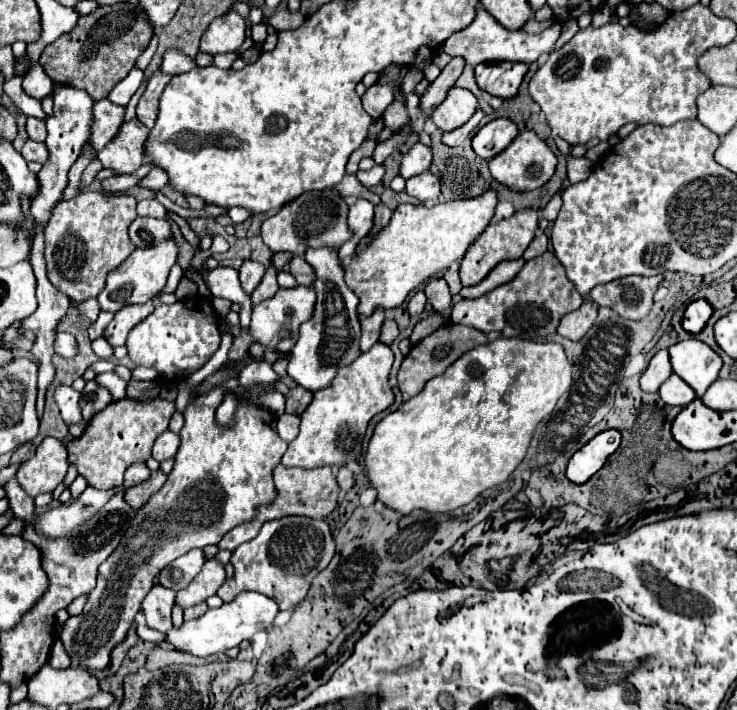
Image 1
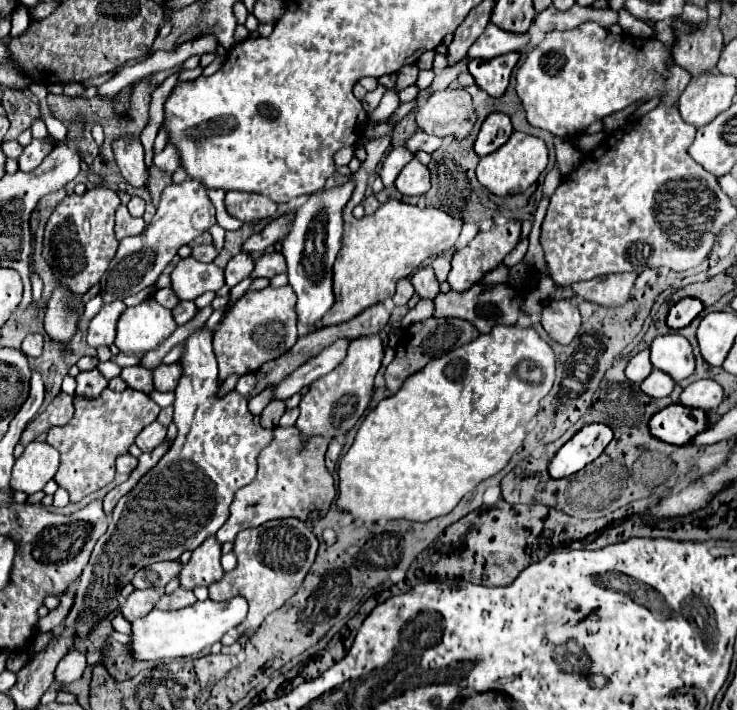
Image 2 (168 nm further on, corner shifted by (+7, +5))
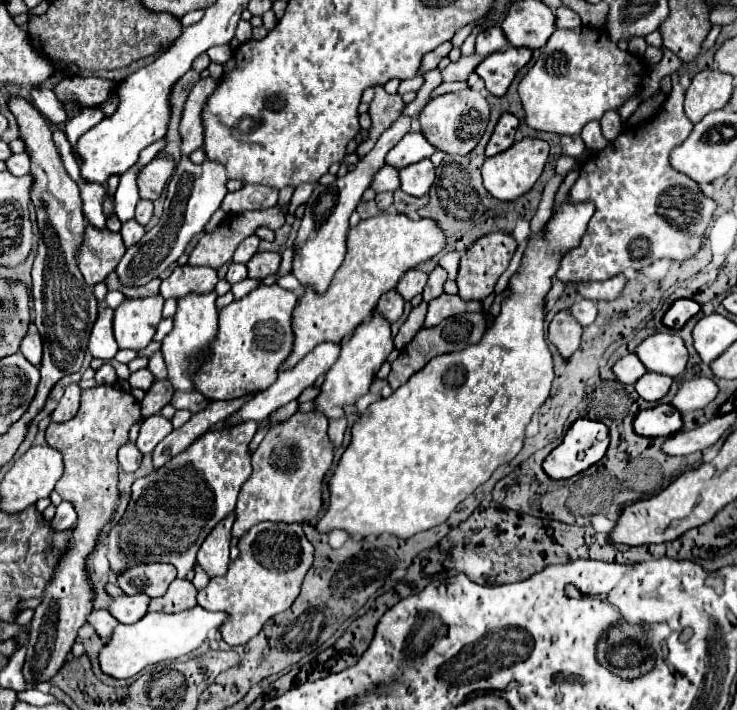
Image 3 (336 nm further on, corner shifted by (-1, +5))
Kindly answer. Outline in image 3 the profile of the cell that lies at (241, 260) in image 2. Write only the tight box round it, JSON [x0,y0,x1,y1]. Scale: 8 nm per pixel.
[226,263,248,285]

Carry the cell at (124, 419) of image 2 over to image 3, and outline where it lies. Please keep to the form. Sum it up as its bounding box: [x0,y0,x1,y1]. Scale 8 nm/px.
[24,385,142,683]

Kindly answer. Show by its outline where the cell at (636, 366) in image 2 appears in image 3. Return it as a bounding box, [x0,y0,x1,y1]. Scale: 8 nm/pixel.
[612,353,646,385]

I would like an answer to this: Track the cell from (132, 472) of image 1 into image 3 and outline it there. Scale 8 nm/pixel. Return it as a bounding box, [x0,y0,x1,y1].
[118,441,142,471]

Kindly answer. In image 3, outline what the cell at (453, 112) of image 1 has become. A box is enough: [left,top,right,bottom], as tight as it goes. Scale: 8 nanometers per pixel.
[418,89,490,155]

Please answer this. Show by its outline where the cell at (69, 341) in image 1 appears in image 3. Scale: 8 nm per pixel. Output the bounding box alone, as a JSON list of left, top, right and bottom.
[20,331,42,365]

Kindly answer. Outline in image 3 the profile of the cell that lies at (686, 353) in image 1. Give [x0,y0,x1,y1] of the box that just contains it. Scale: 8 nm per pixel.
[634,333,688,377]

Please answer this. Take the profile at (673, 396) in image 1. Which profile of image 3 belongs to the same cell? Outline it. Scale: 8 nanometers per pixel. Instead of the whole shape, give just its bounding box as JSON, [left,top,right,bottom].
[634,373,672,401]

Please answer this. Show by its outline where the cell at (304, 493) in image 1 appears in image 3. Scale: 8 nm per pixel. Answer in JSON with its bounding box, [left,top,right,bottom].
[232,411,334,537]

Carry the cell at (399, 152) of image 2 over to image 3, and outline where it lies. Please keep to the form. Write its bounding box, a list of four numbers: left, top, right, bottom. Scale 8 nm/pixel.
[370,169,400,193]

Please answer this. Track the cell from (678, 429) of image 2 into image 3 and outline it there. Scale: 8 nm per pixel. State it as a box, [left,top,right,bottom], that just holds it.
[634,405,682,437]

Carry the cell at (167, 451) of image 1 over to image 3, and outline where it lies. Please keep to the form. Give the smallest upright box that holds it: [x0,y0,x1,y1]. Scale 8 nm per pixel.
[136,415,172,453]

